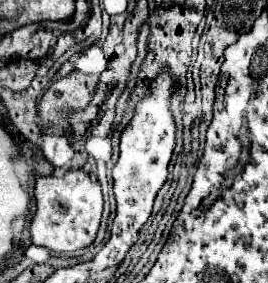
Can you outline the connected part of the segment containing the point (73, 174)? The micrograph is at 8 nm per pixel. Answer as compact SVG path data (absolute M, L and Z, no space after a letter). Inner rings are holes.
M71 169L63 175L37 177L35 205L37 211L31 221L33 245L45 247L53 253L71 253L89 247L95 241L103 211L101 185L81 169Z

